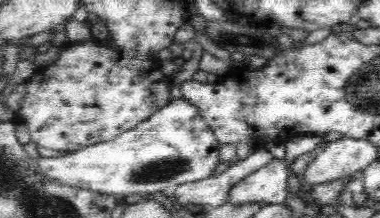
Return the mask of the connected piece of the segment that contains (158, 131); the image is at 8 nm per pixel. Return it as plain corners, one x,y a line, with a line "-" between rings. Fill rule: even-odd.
180,98
170,100
162,108
154,111
147,120
130,130
121,132
112,140
96,143
59,157
40,157
36,161
39,170
54,180
82,188
91,188
120,198
134,193
145,194
143,198
146,198
146,195
150,193
158,193
165,189
173,190
181,184
193,183
211,177
216,166
220,164
218,149
221,144
222,142
217,140
202,119
200,111

